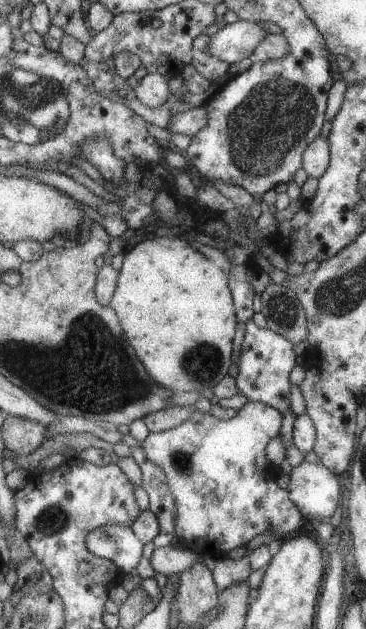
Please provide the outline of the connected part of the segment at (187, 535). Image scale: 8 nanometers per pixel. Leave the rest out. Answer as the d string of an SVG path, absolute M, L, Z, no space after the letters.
M247 401L236 413L227 420L216 419L211 414L195 410L187 420L184 420L179 426L175 428L164 430L158 433L149 433L145 440L140 442L141 448L145 456L161 468L166 474L166 483L169 487L169 492L174 500L174 534L177 536L178 543L187 549L191 548L194 552L204 555L207 559L212 559L219 556L226 556L231 553L231 550L237 547L247 546L247 542L256 534L262 532L270 532L276 538L281 538L284 534L293 534L295 530L299 530L304 523L304 516L299 512L299 509L291 502L288 497L288 491L281 489L275 483L274 470L266 460L265 445L275 437L279 437L279 427L281 426L282 414L275 410L275 408L262 402Z

